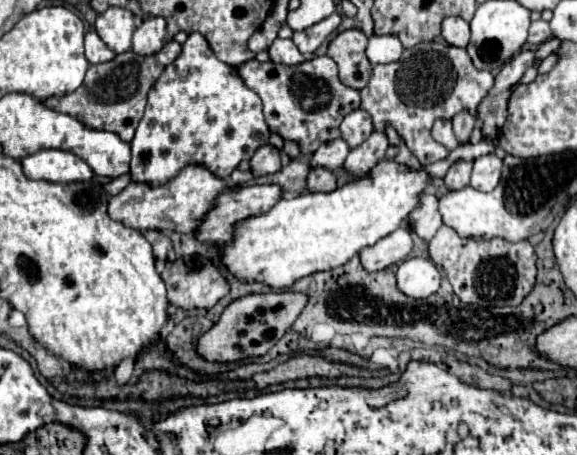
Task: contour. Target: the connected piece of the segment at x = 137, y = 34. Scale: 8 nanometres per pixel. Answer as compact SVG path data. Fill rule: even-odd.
M148 17L134 31L132 51L138 55L154 55L164 47L164 35L166 35L166 21L162 17Z

